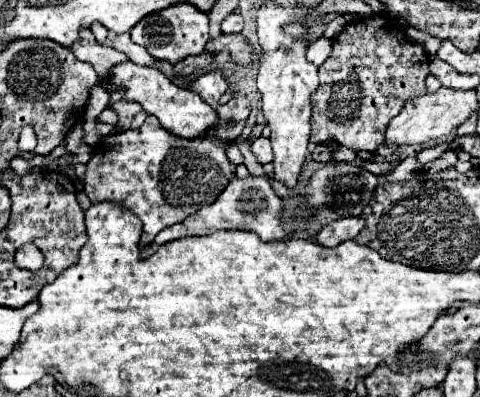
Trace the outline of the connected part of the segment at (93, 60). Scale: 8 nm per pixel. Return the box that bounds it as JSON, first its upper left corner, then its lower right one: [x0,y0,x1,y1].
[71,30,127,80]

